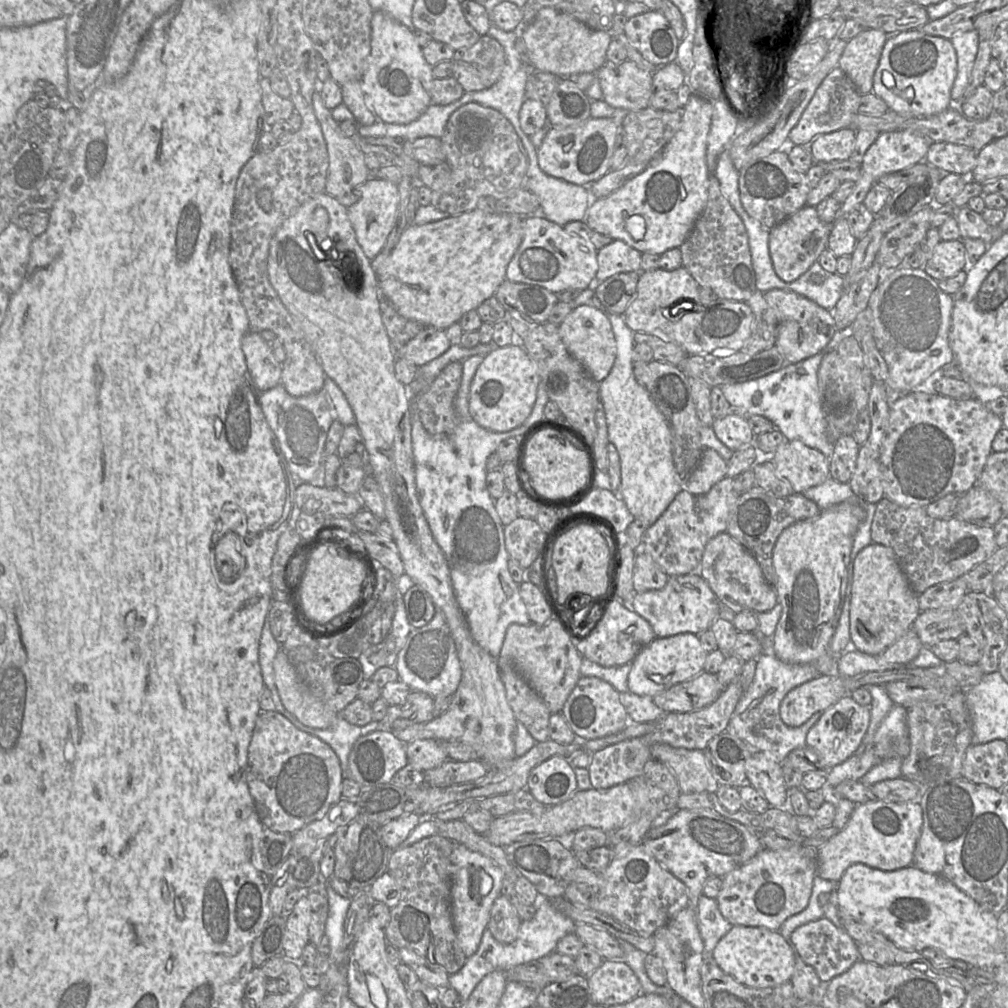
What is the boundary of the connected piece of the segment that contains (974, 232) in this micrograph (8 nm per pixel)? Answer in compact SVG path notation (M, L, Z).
M965 205L959 208L955 215L960 230L960 239L980 238L988 245L999 239L1004 231L999 225L990 225L982 215Z

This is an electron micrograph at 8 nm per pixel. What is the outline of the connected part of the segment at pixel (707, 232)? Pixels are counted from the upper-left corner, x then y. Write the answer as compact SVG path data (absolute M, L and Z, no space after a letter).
M709 174L706 206L679 248L682 266L688 270L699 287L710 287L718 298L747 301L757 291L746 228L722 194L715 175Z

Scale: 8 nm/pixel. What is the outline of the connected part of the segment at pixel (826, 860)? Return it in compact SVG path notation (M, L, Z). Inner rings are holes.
M874 800L872 802L867 802L864 804L858 804L856 805L850 819L848 820L846 826L840 830L836 835L831 837L825 844L823 844L821 847L817 849L817 857L818 857L818 869L817 874L826 880L839 882L841 879L843 873L846 871L846 869L855 863L862 863L869 867L879 869L882 871L894 871L898 870L904 867L908 867L912 865L913 858L914 858L914 852L918 843L918 840L921 835L923 826L923 811L920 803L918 801L910 801L910 802L903 802L903 803L895 803L895 802L886 802L882 800Z

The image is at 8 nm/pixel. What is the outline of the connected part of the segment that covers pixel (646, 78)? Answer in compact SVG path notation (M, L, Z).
M606 62L596 73L603 100L614 108L638 111L647 108L652 96L652 76L635 62Z

